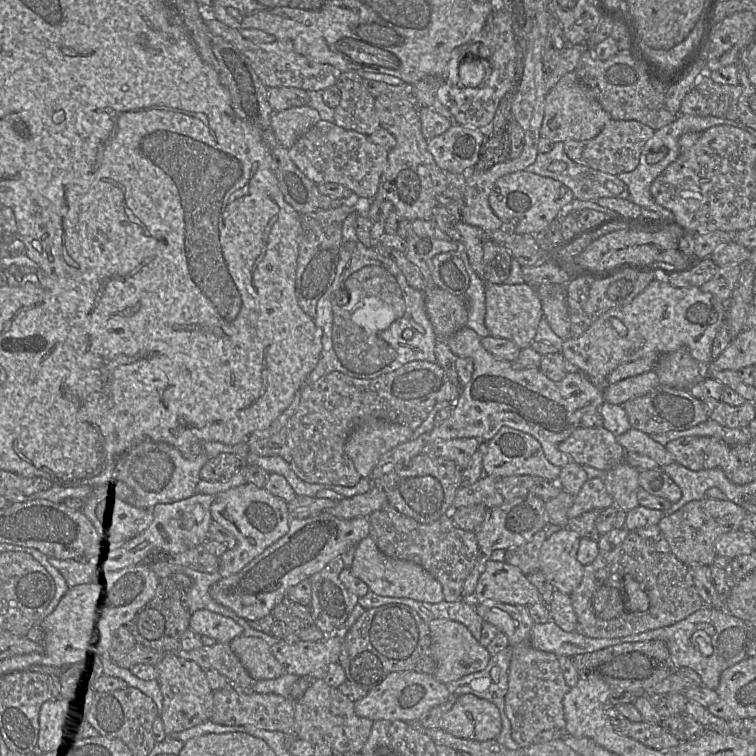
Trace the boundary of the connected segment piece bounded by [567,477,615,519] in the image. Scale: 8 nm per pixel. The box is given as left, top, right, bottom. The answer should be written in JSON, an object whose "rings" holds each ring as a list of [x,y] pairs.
{"rings":[[[604,478],[588,479],[575,496],[574,504],[568,511],[568,518],[572,519],[591,510],[605,510],[614,506],[614,499],[606,489]]]}

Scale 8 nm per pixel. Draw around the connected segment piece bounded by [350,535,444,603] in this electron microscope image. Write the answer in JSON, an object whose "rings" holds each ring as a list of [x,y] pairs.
{"rings":[[[371,535],[356,545],[350,570],[355,577],[364,581],[372,592],[380,596],[411,598],[427,603],[438,603],[444,600],[440,582],[429,572],[412,561],[385,555],[379,550]]]}

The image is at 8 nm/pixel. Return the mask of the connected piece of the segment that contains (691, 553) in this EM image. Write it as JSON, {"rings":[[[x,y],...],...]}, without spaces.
{"rings":[[[725,499],[693,500],[672,514],[665,514],[658,527],[668,541],[671,553],[684,564],[691,566],[713,565],[717,554],[715,543],[720,536],[741,528],[746,511],[740,505]]]}

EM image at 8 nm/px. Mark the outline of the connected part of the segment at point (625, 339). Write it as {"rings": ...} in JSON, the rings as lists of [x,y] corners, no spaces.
{"rings":[[[658,279],[652,280],[647,287],[638,294],[630,303],[612,308],[602,314],[582,335],[577,338],[568,338],[564,340],[563,345],[560,349],[561,354],[566,359],[568,365],[573,368],[577,369],[580,372],[584,373],[590,381],[597,386],[598,388],[605,388],[608,384],[607,379],[609,374],[620,364],[634,361],[650,352],[656,352],[659,354],[669,353],[678,349],[687,349],[691,356],[698,361],[703,367],[706,367],[714,358],[711,354],[711,347],[713,340],[725,318],[725,311],[726,311],[726,303],[720,300],[715,295],[704,292],[700,289],[700,287],[675,287],[672,286],[669,282],[664,282]]]}

